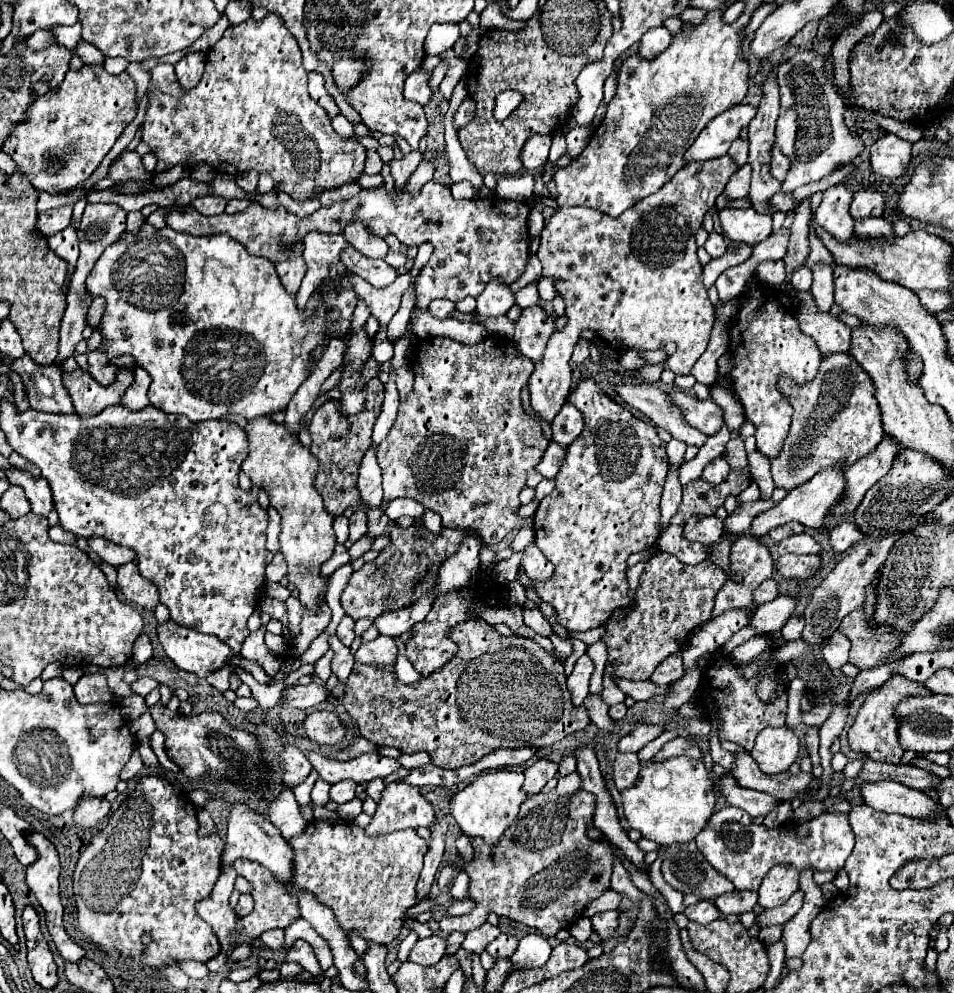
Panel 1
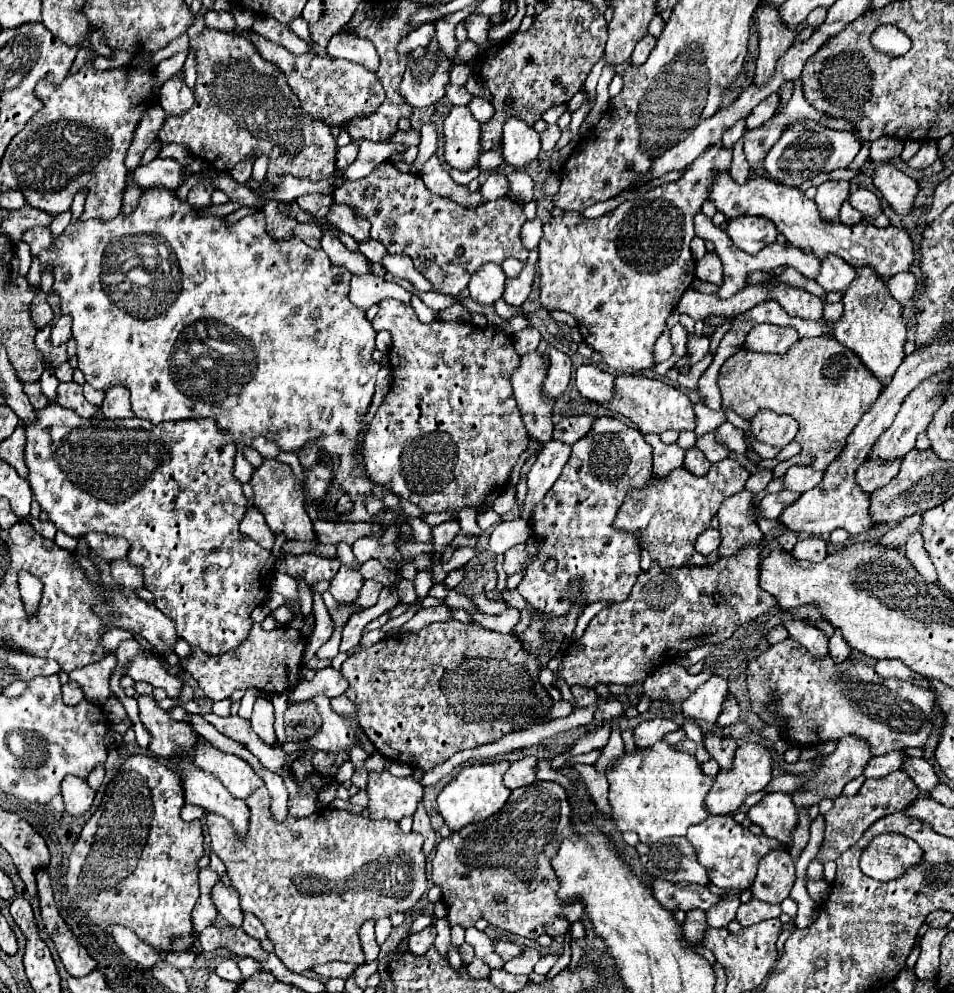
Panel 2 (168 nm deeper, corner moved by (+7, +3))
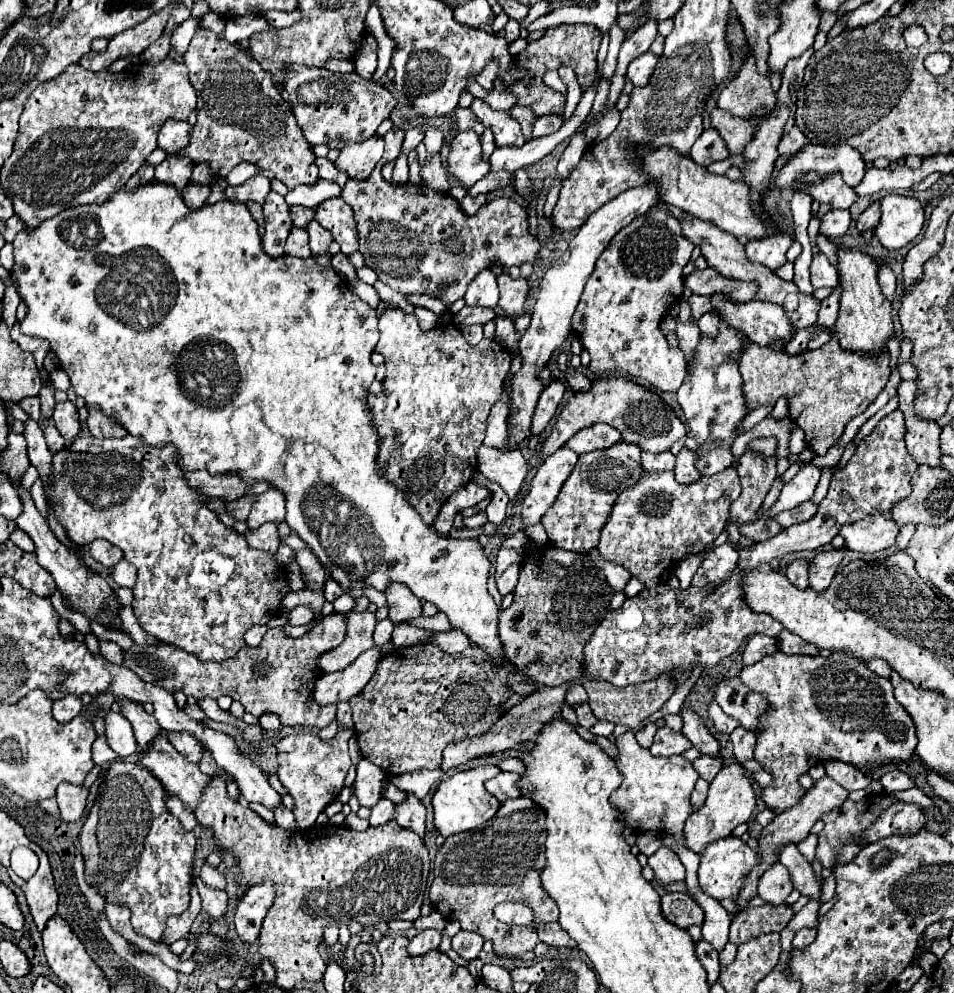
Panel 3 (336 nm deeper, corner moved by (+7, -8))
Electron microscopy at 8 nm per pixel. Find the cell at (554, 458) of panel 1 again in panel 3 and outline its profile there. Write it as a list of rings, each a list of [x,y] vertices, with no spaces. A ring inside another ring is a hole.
[[[563,447],[563,451],[557,451],[555,455],[547,457],[541,463],[541,467],[537,469],[537,475],[531,481],[531,489],[523,499],[525,525],[533,525],[541,521],[543,513],[553,505],[563,483],[575,469],[575,463],[577,463],[577,453],[567,447]]]

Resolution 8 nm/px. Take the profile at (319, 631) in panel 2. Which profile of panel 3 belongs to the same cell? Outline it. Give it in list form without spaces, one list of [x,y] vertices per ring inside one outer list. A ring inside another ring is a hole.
[[[303,549],[303,551],[297,551],[295,553],[295,559],[297,563],[301,565],[301,571],[305,575],[305,579],[309,581],[309,589],[313,591],[321,591],[323,585],[325,585],[325,571],[323,571],[323,565],[315,559],[313,551],[311,549]]]

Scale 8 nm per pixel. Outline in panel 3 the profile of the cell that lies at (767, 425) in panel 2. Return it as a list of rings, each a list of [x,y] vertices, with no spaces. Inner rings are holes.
[[[793,425],[793,429],[791,429],[789,447],[791,447],[791,453],[795,453],[795,455],[799,455],[803,449],[807,449],[807,443],[805,443],[805,435],[803,435],[803,429],[799,429],[797,425]]]

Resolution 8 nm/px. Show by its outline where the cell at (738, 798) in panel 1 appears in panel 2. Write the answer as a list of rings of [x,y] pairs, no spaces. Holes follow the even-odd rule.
[[[783,792],[765,794],[761,804],[749,808],[747,818],[763,828],[763,832],[771,838],[783,840],[789,846],[789,832],[797,824],[797,808],[791,796]]]

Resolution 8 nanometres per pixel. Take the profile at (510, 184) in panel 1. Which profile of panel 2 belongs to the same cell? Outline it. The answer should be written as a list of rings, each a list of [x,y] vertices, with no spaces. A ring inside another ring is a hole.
[[[491,172],[487,182],[481,186],[481,196],[483,200],[497,200],[501,196],[509,194],[509,180],[501,172]]]

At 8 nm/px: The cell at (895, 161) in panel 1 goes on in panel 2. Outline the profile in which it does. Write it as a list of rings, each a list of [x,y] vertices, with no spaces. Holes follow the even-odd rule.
[[[883,162],[873,172],[875,188],[885,196],[885,200],[893,206],[893,210],[901,216],[911,212],[913,198],[917,194],[917,182],[895,168],[891,162]]]

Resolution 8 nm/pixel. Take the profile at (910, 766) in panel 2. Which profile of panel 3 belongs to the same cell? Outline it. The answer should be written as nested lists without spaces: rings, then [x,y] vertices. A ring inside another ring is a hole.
[[[893,769],[893,771],[883,773],[883,775],[879,777],[879,783],[883,785],[883,789],[885,789],[887,793],[891,793],[891,791],[903,791],[903,789],[915,787],[913,779],[909,779],[909,775],[905,775],[905,773],[899,771],[899,769]]]

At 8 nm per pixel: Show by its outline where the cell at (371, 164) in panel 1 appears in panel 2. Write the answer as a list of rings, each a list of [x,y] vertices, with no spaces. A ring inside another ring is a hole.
[[[355,142],[339,148],[339,152],[337,152],[337,168],[339,168],[339,170],[349,168],[349,166],[355,162],[357,154],[359,154],[359,146],[357,146]]]

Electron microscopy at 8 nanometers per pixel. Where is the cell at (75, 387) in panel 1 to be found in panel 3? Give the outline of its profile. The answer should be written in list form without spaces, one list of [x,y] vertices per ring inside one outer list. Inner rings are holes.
[[[69,401],[55,405],[53,421],[55,421],[55,427],[59,429],[59,433],[63,435],[65,441],[73,441],[81,431],[81,425],[77,419],[77,407]]]

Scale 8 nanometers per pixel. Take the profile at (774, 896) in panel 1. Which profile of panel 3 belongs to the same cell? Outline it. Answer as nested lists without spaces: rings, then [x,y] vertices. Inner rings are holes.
[[[775,863],[767,869],[759,879],[759,897],[763,897],[769,905],[783,905],[785,897],[793,891],[787,869],[781,863]]]

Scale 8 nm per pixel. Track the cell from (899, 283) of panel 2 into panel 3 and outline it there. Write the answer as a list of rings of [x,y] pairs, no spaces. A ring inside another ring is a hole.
[[[883,265],[879,267],[879,285],[881,285],[881,291],[887,299],[893,299],[895,297],[895,291],[897,291],[897,279],[895,279],[895,273],[891,267]]]

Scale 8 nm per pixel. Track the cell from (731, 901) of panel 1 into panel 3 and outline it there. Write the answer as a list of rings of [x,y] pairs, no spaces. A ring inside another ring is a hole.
[[[667,893],[661,897],[661,911],[667,921],[681,929],[703,925],[703,909],[687,893]]]

